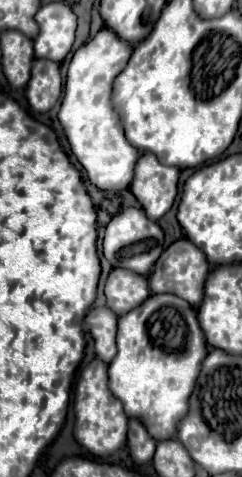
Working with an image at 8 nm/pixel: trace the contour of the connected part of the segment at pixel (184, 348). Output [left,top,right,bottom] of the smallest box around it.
[108,294,208,440]

